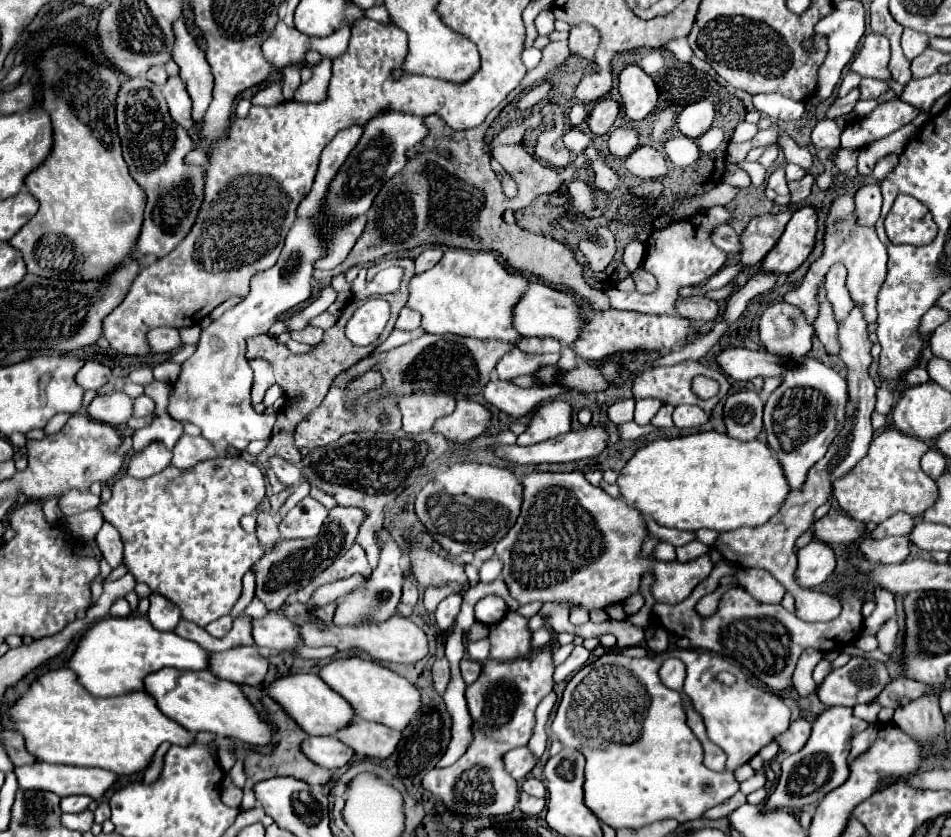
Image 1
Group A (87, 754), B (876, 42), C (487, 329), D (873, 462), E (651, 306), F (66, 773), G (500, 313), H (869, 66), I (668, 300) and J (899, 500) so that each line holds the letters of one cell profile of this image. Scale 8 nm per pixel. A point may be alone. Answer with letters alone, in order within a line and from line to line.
A
B H
C G
D J
E I
F

